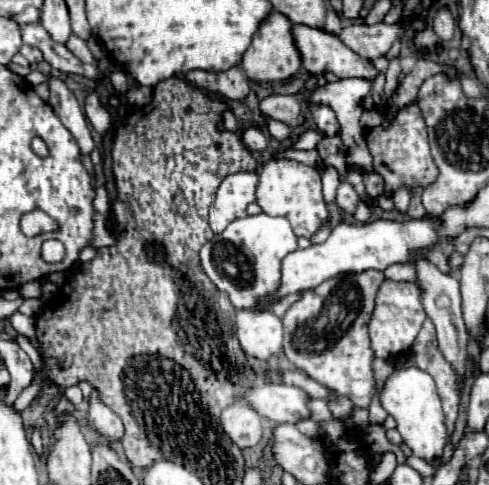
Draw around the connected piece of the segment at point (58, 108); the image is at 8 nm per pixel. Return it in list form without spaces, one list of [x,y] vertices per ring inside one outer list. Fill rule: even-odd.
[[[47,75],[45,83],[49,85],[49,93],[51,93],[49,105],[53,107],[57,117],[63,121],[63,125],[75,135],[75,139],[81,147],[81,153],[91,153],[93,151],[93,139],[91,139],[85,115],[77,103],[75,95],[69,91],[69,87],[59,77]]]

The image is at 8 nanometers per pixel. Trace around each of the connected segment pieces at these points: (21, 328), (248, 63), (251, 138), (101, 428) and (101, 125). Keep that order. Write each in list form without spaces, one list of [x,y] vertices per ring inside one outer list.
[[[17,311],[17,313],[9,315],[7,319],[9,319],[9,323],[13,325],[13,329],[15,329],[19,335],[27,337],[27,339],[33,343],[33,347],[35,347],[37,351],[41,351],[41,345],[39,345],[39,339],[37,339],[37,333],[35,333],[33,319],[31,319],[31,317],[27,317],[27,315],[23,315],[23,313]]]
[[[271,11],[265,17],[261,27],[255,31],[249,49],[243,55],[241,67],[243,67],[245,75],[257,83],[283,81],[283,79],[289,79],[293,73],[297,73],[297,69],[301,67],[301,59],[299,59],[299,51],[293,45],[291,23],[289,23],[289,19],[285,19],[285,15],[281,15],[279,11]]]
[[[247,127],[241,135],[241,141],[247,145],[247,149],[251,151],[263,151],[267,147],[265,143],[265,135],[259,127]]]
[[[91,393],[89,397],[89,423],[109,441],[117,441],[123,437],[121,419],[105,403],[101,403],[99,393]]]
[[[97,93],[85,97],[85,115],[97,133],[107,133],[111,129],[111,113],[101,105]]]

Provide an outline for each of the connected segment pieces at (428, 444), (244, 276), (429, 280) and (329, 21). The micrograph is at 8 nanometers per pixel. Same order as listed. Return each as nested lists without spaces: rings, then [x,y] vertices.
[[[419,367],[395,369],[385,379],[379,401],[381,401],[381,407],[391,417],[395,417],[397,431],[403,435],[403,441],[405,441],[405,445],[411,447],[413,455],[431,461],[433,457],[443,453],[443,447],[447,443],[445,417],[441,411],[441,399],[437,395],[435,381],[427,371],[421,371]]]
[[[267,213],[247,215],[231,221],[223,233],[203,245],[201,265],[217,289],[229,293],[229,299],[237,309],[259,311],[263,309],[257,305],[259,299],[267,299],[267,307],[271,307],[273,293],[279,287],[281,259],[295,249],[297,237],[285,217],[271,217]]]
[[[417,259],[415,261],[415,273],[417,281],[415,285],[421,291],[421,303],[427,313],[427,317],[433,321],[437,329],[437,341],[439,341],[439,351],[445,355],[445,359],[457,367],[457,371],[465,371],[465,357],[467,357],[467,329],[463,323],[461,315],[461,293],[459,293],[459,281],[453,275],[441,273],[433,263],[427,259]]]
[[[329,9],[327,11],[327,17],[325,17],[325,27],[323,27],[325,31],[329,31],[329,33],[333,33],[333,35],[337,35],[339,31],[341,31],[341,21],[339,21],[339,15],[333,11],[333,9]]]

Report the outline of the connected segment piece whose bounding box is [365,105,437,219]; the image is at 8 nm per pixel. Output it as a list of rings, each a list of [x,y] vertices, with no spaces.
[[[409,105],[405,109],[401,109],[395,117],[395,121],[391,123],[389,129],[383,127],[375,127],[375,129],[367,129],[365,131],[365,139],[369,145],[369,151],[373,155],[373,163],[375,169],[383,175],[385,179],[385,193],[391,195],[395,193],[401,185],[415,185],[417,193],[411,199],[411,205],[407,209],[407,213],[413,219],[421,219],[425,217],[425,209],[421,205],[421,189],[429,183],[435,181],[437,177],[437,167],[433,163],[433,157],[429,153],[429,143],[427,143],[427,127],[425,121],[421,117],[421,111],[417,105]]]

